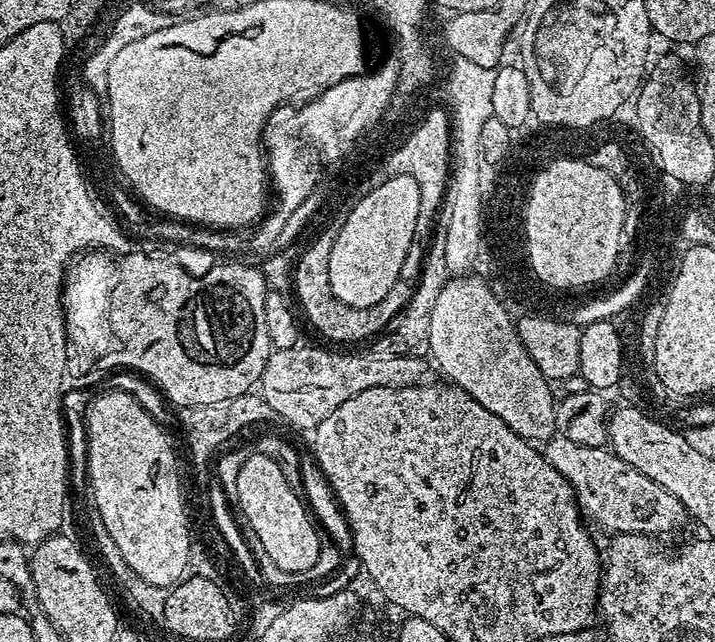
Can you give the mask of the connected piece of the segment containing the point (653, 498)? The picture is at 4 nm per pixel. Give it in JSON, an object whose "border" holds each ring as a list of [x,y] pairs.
{"border":[[[557,434],[543,445],[542,451],[544,457],[570,482],[576,491],[577,503],[587,519],[593,525],[595,525],[594,523],[601,524],[608,531],[608,534],[633,532],[656,538],[659,537],[659,532],[668,532],[686,520],[682,502],[678,502],[678,498],[674,498],[674,494],[670,494],[670,490],[658,486],[658,482],[654,482],[650,478],[646,478],[646,474],[634,470],[634,466],[622,462],[622,458],[618,458],[615,452],[607,447],[578,446],[578,442],[570,442],[570,438]]]}

